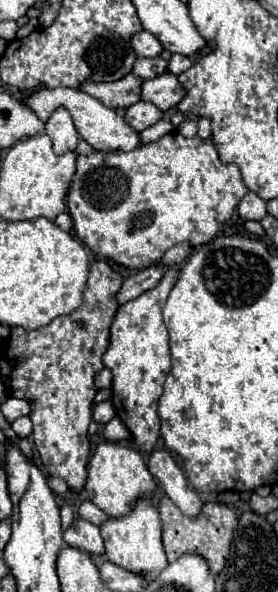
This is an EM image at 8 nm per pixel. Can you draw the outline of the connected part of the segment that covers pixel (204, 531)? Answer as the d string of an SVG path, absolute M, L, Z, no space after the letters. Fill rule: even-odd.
M163 497L159 501L159 515L163 521L163 545L165 545L167 559L171 563L177 561L185 553L195 553L207 561L209 571L213 575L217 575L225 567L233 531L237 527L237 515L229 507L219 505L219 503L205 503L199 517L187 517L173 505L169 497Z

